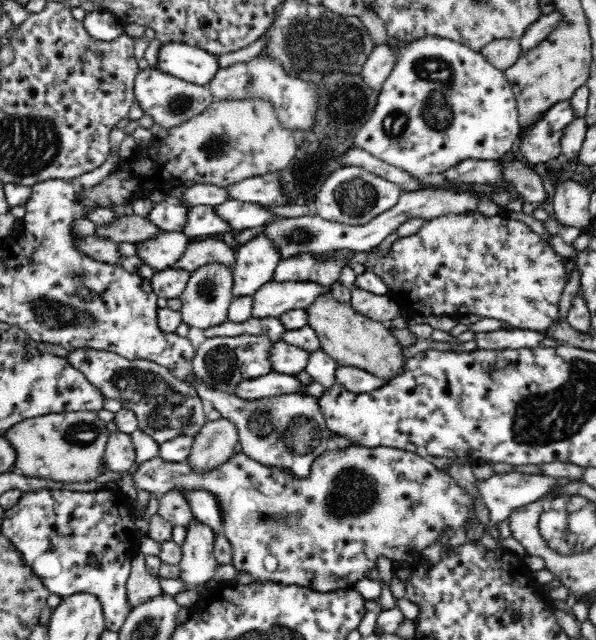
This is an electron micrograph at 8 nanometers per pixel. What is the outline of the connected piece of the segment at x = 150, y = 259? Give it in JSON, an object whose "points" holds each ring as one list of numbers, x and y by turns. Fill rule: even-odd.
{"points":[[160,232,156,238,136,242,136,255,155,271,175,268,190,241,182,232]]}

